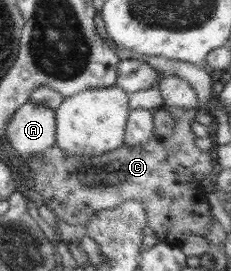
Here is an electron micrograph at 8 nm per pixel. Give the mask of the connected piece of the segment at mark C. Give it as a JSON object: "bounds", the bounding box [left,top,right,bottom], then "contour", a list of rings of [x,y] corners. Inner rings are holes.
{"bounds":[26,106,215,245],"contour":[[[162,106],[158,109],[158,111],[153,114],[154,117],[154,134],[153,138],[146,142],[145,145],[126,145],[123,143],[122,146],[108,151],[103,155],[80,155],[76,157],[76,155],[68,155],[66,151],[62,151],[58,145],[52,146],[46,151],[42,151],[42,153],[34,153],[34,155],[30,155],[30,160],[26,160],[29,164],[30,170],[33,172],[34,179],[34,189],[32,194],[36,197],[38,202],[46,205],[50,210],[52,210],[53,214],[56,215],[59,220],[63,220],[66,223],[84,226],[84,224],[88,223],[88,219],[90,219],[90,215],[94,215],[94,213],[101,211],[102,209],[110,209],[114,207],[118,207],[120,203],[130,200],[136,199],[142,203],[144,203],[144,207],[146,207],[146,216],[148,216],[148,224],[146,226],[150,226],[154,231],[154,235],[160,241],[166,241],[173,245],[181,245],[184,240],[188,240],[190,236],[206,236],[208,232],[210,232],[210,228],[212,228],[212,224],[214,224],[214,216],[210,213],[210,204],[207,201],[207,192],[204,190],[202,186],[202,181],[206,179],[215,164],[214,159],[211,158],[211,151],[204,151],[194,143],[195,135],[192,133],[191,124],[195,120],[197,110],[194,108],[178,108],[178,107],[169,107]]]}

